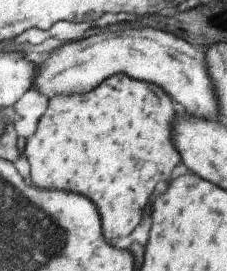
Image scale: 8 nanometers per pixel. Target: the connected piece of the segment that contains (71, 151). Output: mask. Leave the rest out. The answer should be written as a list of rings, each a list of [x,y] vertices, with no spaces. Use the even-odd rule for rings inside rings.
[[[123,73],[104,78],[89,94],[71,98],[64,95],[51,97],[35,131],[25,139],[23,148],[32,185],[88,198],[96,206],[103,240],[113,246],[119,238],[129,236],[139,224],[139,212],[149,202],[155,184],[167,180],[171,168],[179,162],[177,152],[169,142],[169,122],[173,114],[173,103],[160,86],[137,82]]]

